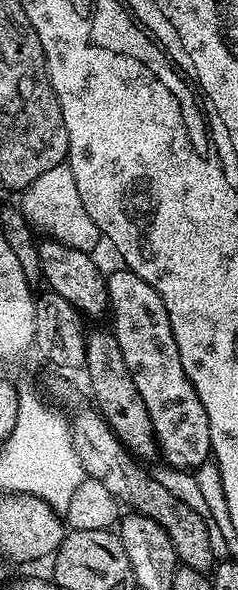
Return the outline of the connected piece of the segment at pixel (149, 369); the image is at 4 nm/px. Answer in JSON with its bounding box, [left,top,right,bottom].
[107,269,212,469]

